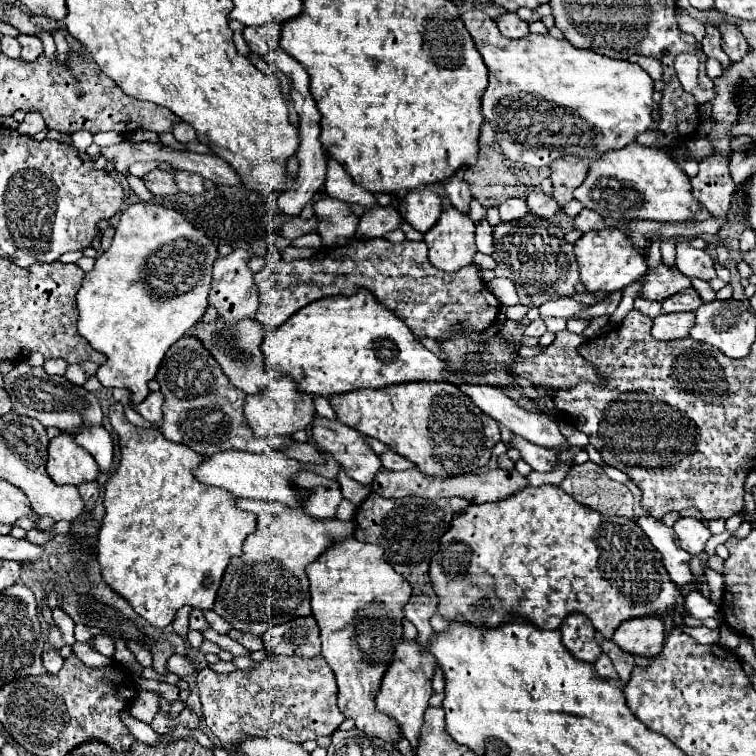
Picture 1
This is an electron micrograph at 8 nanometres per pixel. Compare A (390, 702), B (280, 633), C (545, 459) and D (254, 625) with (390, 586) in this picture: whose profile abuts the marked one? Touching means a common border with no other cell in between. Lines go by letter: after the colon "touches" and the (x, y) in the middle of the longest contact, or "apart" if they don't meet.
A: touches (379, 688)
B: touches (319, 632)
C: apart
D: touches (313, 562)

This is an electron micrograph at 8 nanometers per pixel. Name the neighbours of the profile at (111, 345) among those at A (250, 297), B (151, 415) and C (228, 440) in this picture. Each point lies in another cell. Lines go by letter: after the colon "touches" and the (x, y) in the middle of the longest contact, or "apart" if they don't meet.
A: touches (211, 280)
B: touches (143, 400)
C: touches (166, 353)

